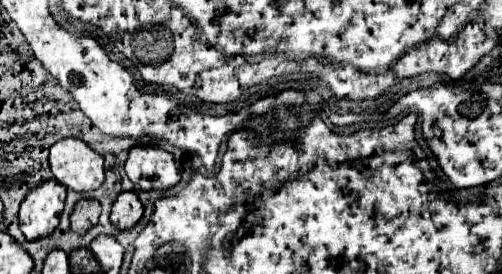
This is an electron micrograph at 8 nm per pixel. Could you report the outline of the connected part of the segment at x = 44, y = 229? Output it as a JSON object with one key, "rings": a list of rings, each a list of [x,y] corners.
{"rings":[[[42,181],[34,189],[30,189],[18,211],[20,229],[28,241],[46,237],[58,227],[64,199],[66,189],[62,189],[58,181]]]}

